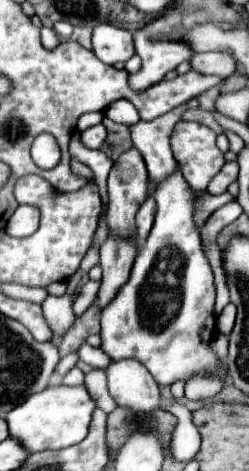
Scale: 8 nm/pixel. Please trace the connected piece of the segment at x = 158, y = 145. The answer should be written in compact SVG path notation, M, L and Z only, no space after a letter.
M191 98L187 104L181 104L179 108L163 114L161 118L155 118L151 122L137 122L131 128L131 138L133 138L133 146L141 152L145 164L147 164L147 172L149 178L153 180L153 184L161 184L161 180L165 180L165 176L171 176L177 170L177 162L171 154L169 148L169 136L173 132L173 126L179 122L181 114L187 108L197 108L199 102L197 98Z

